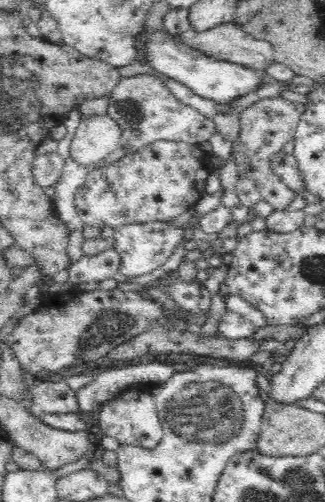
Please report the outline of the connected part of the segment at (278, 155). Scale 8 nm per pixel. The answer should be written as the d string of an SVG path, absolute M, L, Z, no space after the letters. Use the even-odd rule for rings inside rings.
M281 149L269 155L269 169L290 189L296 192L305 192L308 189L305 172L295 153L287 154L284 149Z

